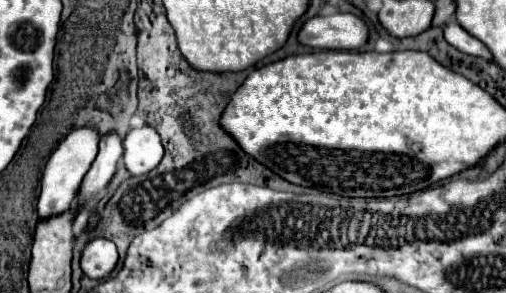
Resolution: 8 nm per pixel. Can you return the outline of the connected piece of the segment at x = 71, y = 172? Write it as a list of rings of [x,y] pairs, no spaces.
[[[79,127],[73,129],[73,133],[69,133],[59,147],[53,151],[53,155],[49,157],[45,171],[43,171],[43,179],[41,179],[41,195],[39,195],[39,203],[37,203],[37,213],[39,217],[51,217],[51,215],[59,215],[63,211],[67,211],[73,203],[73,199],[79,193],[79,185],[85,177],[85,173],[89,171],[95,155],[97,155],[97,143],[99,143],[99,131],[95,127]]]

